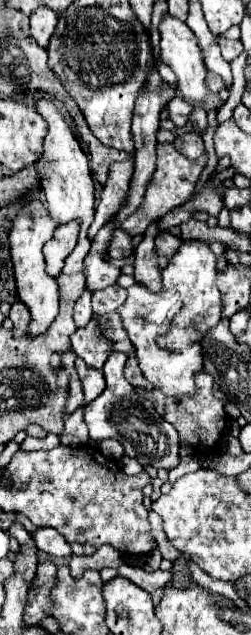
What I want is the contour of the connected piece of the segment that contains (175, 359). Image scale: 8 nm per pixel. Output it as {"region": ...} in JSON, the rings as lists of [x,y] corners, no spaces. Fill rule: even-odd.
{"region":[[[134,283],[128,289],[128,299],[124,301],[122,307],[118,307],[118,313],[122,317],[124,329],[130,335],[134,347],[136,347],[136,357],[140,361],[140,369],[144,373],[144,377],[162,393],[166,395],[194,395],[194,373],[204,371],[202,367],[202,347],[197,345],[199,341],[192,344],[190,349],[186,349],[184,353],[166,353],[164,349],[160,349],[156,345],[156,337],[160,333],[166,333],[170,327],[172,317],[178,313],[182,301],[180,295],[174,291],[160,291],[160,293],[152,293],[148,291],[144,285]],[[170,313],[170,317],[168,317]]]}

